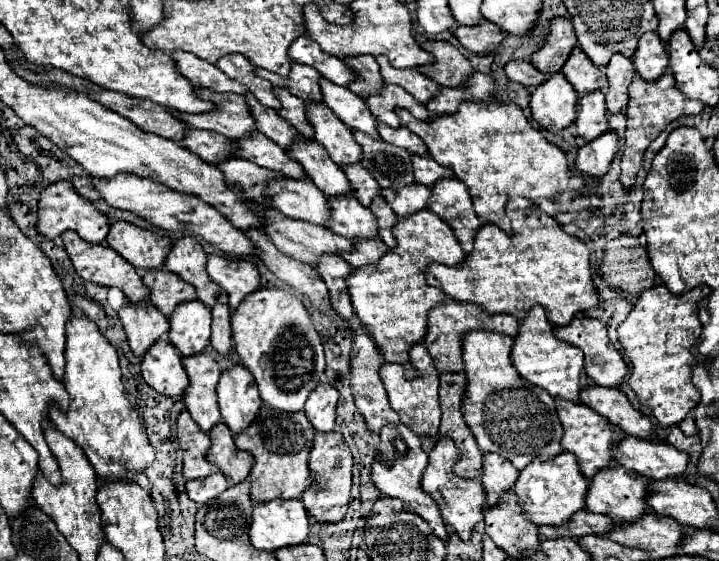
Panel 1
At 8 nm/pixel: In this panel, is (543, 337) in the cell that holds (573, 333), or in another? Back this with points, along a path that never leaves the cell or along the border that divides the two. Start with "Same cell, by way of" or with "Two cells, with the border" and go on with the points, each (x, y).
Two cells, with the border (552, 325), (553, 334), (559, 340), (569, 342), (569, 344), (573, 344), (573, 346), (577, 346), (577, 348), (582, 350), (585, 371)

